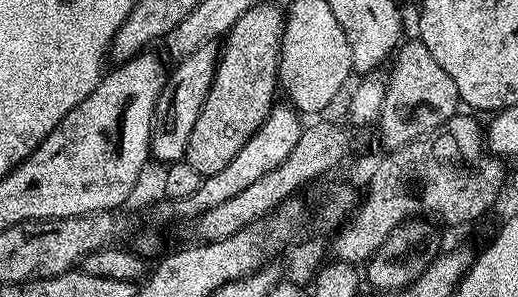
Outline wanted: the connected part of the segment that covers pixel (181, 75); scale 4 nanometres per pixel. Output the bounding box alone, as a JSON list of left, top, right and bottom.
[149,42,218,165]

